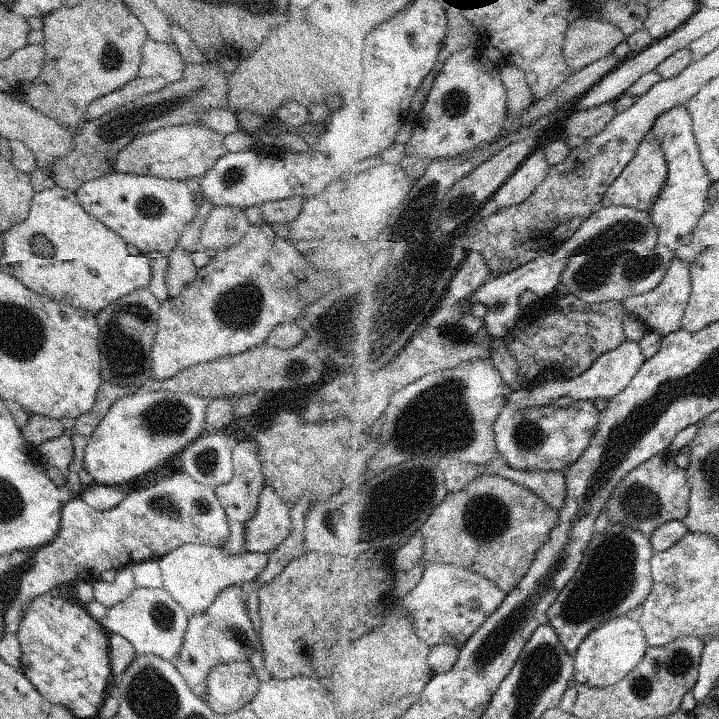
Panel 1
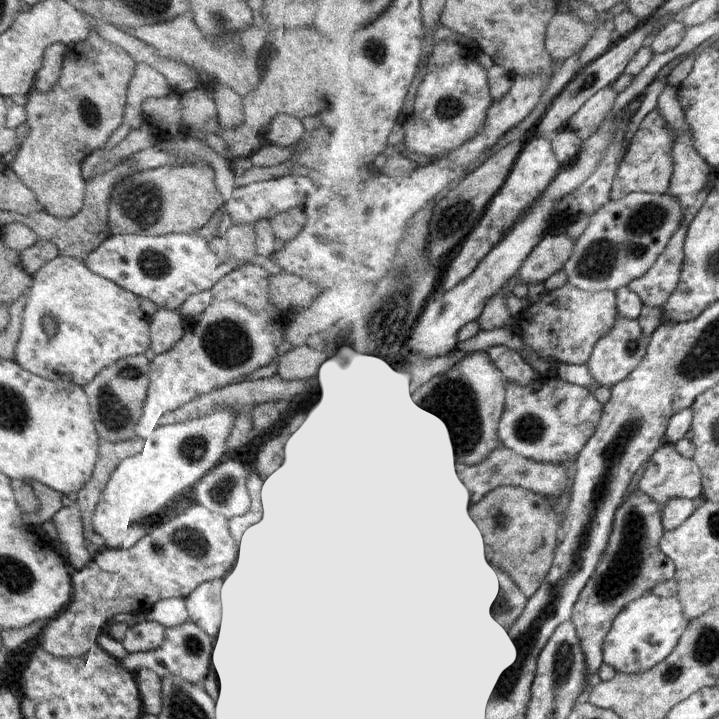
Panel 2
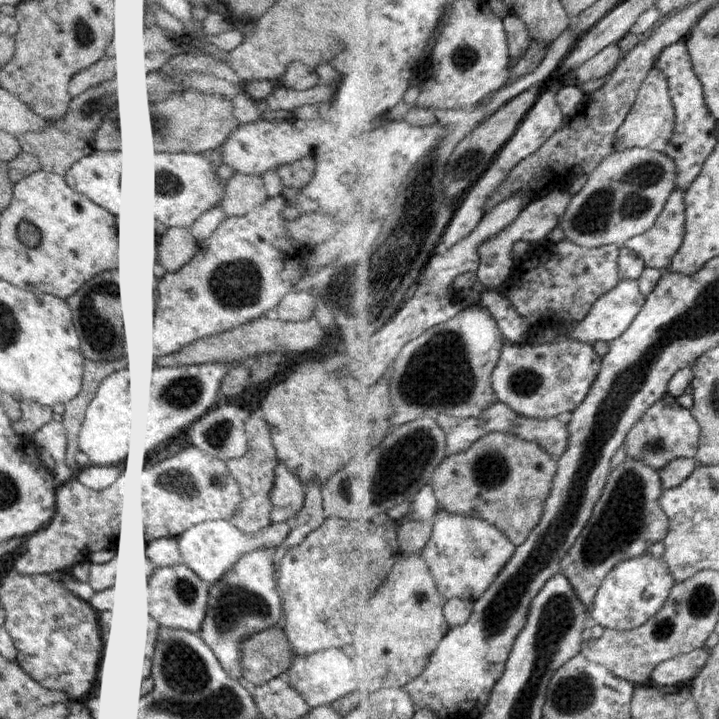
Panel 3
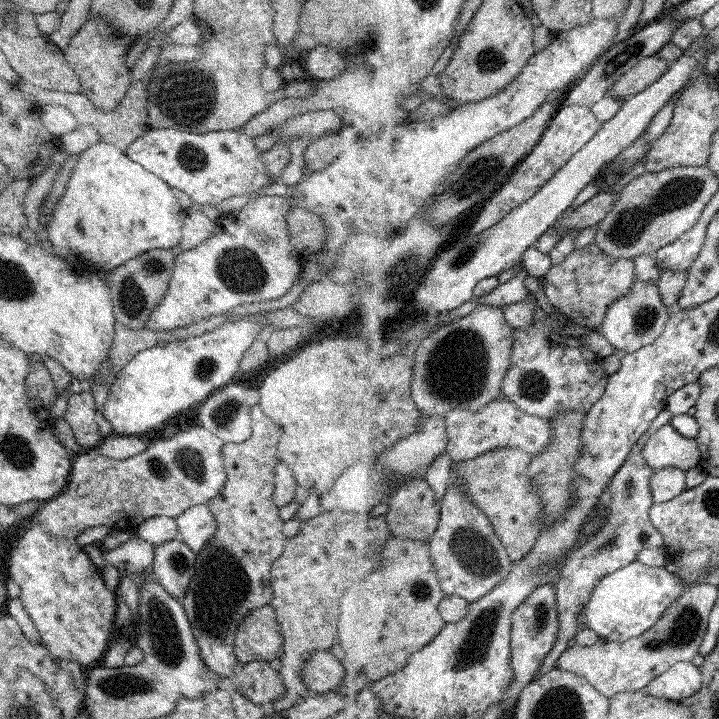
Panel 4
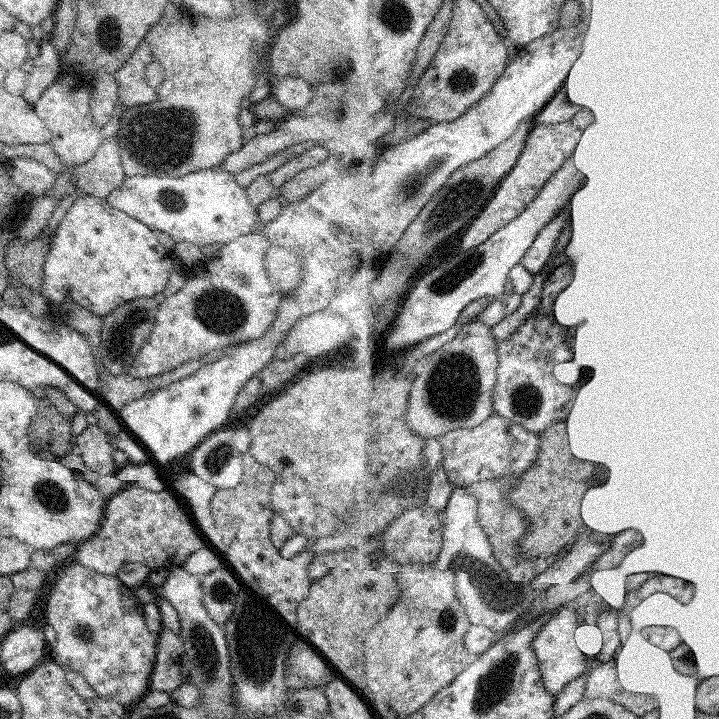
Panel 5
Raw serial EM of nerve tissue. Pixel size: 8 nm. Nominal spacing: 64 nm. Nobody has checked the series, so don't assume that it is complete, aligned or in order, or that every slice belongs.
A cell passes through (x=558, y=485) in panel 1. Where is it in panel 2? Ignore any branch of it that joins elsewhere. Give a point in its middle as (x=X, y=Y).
(x=472, y=484)

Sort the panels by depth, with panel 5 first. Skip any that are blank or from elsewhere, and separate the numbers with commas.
5, 4, 2, 3, 1

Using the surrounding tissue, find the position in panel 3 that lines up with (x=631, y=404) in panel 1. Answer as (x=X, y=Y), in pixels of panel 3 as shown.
(x=633, y=347)

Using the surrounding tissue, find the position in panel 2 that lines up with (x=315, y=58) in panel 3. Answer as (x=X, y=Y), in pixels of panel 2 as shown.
(x=302, y=113)

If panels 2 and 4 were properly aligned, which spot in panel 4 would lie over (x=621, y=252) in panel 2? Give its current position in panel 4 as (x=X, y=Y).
(x=647, y=223)

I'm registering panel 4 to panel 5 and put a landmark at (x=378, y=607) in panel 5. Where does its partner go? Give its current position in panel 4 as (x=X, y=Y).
(x=354, y=568)

